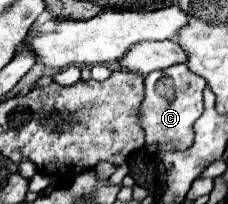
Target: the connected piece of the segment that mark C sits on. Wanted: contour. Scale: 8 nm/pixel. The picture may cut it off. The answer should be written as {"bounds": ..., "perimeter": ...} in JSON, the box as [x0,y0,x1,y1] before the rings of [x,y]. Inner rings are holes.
{"bounds":[140,64,206,154],"perimeter":[[[174,64],[166,70],[156,70],[146,76],[146,98],[142,102],[142,114],[140,124],[146,132],[146,148],[152,154],[158,154],[162,150],[186,150],[192,144],[192,124],[202,114],[202,92],[206,88],[206,80],[202,76],[196,76],[188,70],[186,64]]]}

